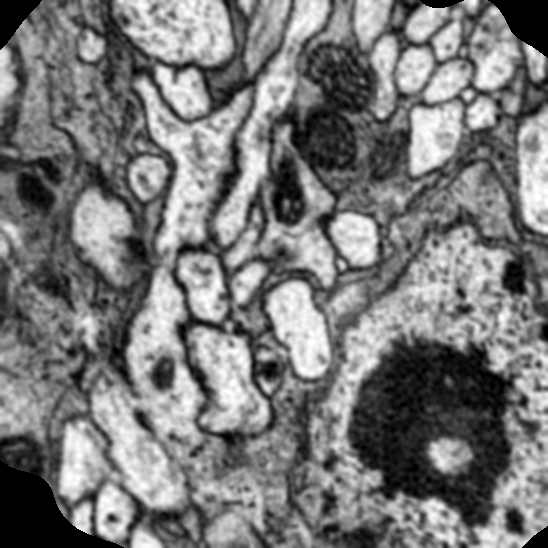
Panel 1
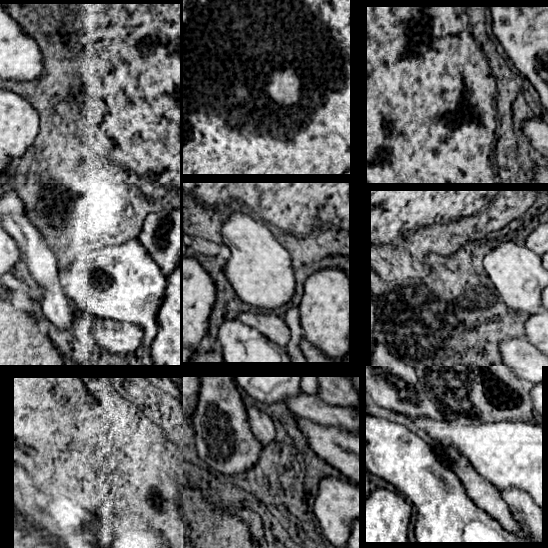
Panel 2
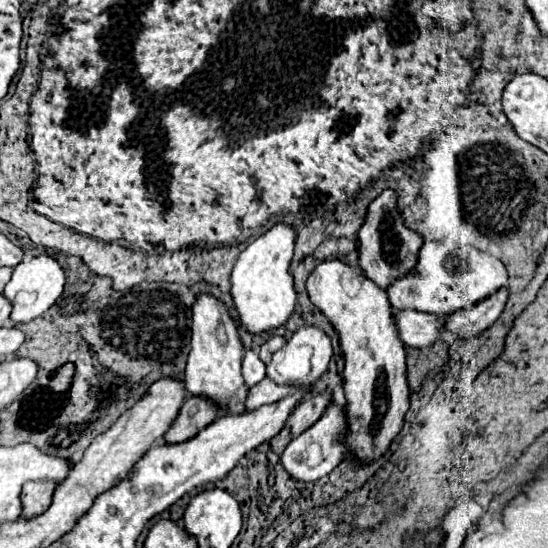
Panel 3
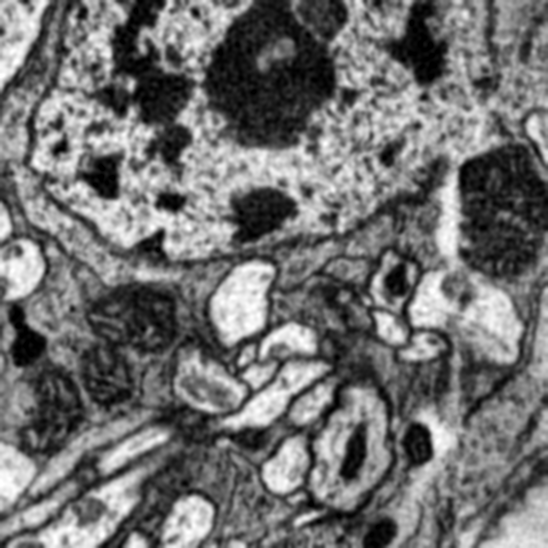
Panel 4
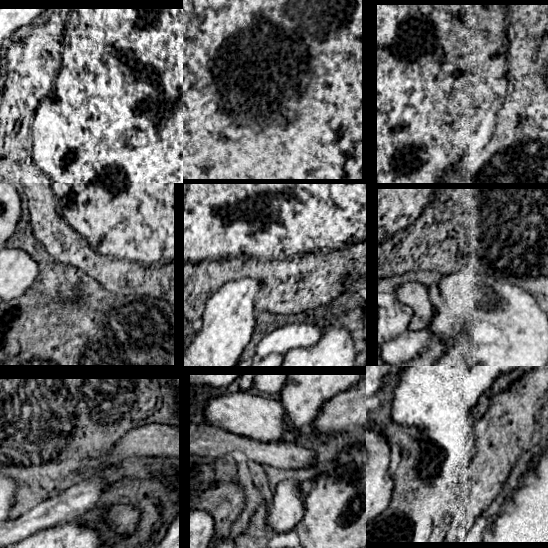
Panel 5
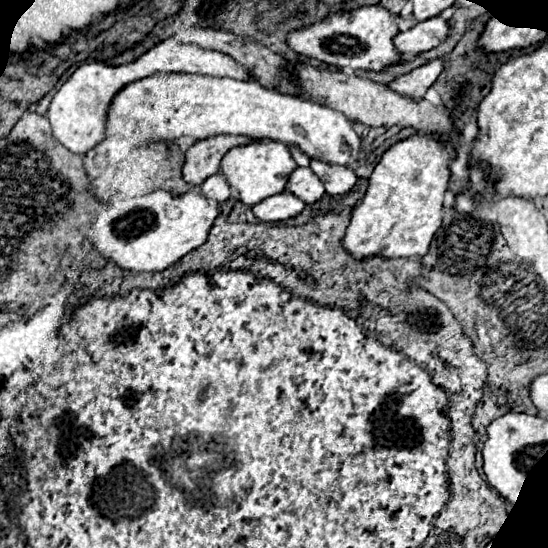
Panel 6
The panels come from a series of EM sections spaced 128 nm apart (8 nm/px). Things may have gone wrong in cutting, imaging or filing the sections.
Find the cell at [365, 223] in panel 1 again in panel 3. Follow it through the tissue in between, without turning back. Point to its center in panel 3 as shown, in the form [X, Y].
[215, 369]

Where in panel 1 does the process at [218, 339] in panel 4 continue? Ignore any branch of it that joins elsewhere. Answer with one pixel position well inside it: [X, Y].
[298, 324]

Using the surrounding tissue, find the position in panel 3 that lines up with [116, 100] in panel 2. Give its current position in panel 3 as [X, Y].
[417, 76]

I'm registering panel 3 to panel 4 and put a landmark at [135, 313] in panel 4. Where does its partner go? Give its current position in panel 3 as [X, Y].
[146, 321]

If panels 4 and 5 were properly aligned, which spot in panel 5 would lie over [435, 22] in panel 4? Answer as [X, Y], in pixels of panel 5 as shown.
[447, 25]

